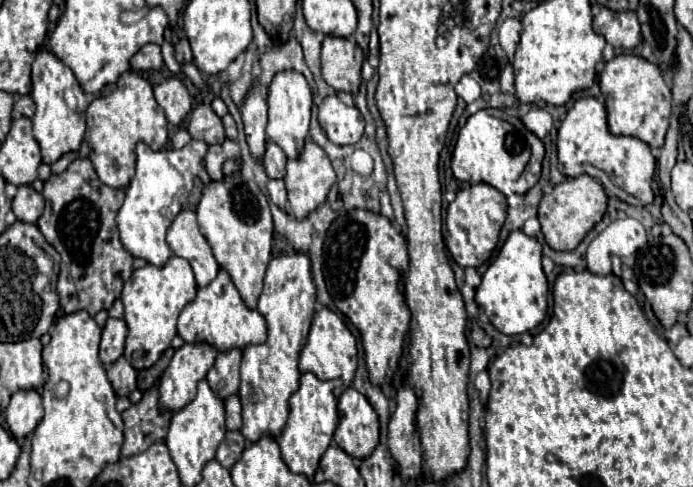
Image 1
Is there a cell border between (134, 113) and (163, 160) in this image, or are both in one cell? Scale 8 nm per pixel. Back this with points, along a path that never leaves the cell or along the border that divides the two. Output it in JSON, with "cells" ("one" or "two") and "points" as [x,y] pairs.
{"cells":"two","points":[[125,191],[136,174],[137,144],[144,142],[151,150],[156,151],[164,150],[170,146]]}

